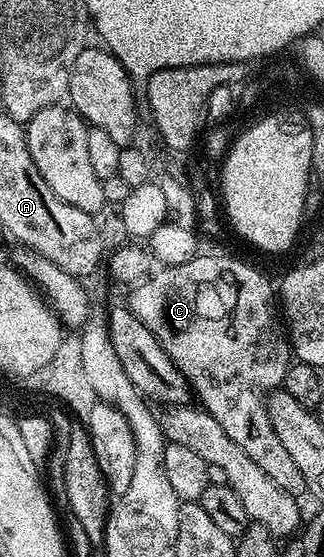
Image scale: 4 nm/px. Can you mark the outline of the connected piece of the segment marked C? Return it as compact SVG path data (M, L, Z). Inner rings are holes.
M198 254L193 260L183 262L182 265L171 265L162 267L159 272L148 277L144 282L138 283L132 289L127 300L127 307L133 311L135 318L139 318L139 322L143 322L143 326L147 326L157 336L157 341L163 346L163 350L167 350L167 354L171 358L171 362L175 362L175 366L185 375L185 379L189 381L189 387L192 395L197 396L196 403L204 407L206 412L211 414L211 418L215 418L215 422L219 422L219 426L223 426L227 438L231 438L231 442L237 445L247 453L247 458L251 458L251 462L255 462L255 466L259 466L259 470L263 470L263 474L267 474L267 478L271 478L271 482L275 482L275 486L283 486L283 490L287 490L292 496L300 497L306 491L303 482L303 473L299 471L299 466L295 466L291 454L287 454L287 449L279 442L279 437L275 435L275 429L271 427L271 418L265 409L266 397L261 396L261 388L264 390L273 390L278 386L284 385L285 375L291 363L291 345L287 339L286 333L283 331L283 320L279 315L279 304L275 299L275 288L269 285L269 280L257 268L252 268L249 264L244 264L241 260L232 260L229 256L204 256Z

